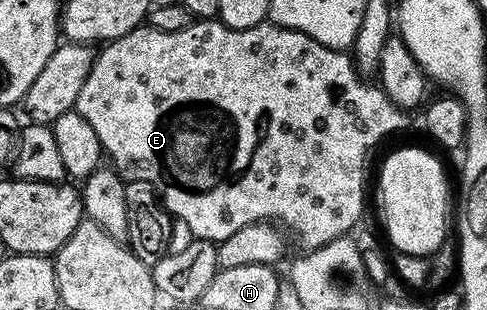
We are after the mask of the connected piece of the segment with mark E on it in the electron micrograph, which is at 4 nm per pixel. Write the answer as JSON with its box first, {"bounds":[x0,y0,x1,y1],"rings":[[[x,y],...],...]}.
{"bounds":[75,18,409,251],"rings":[[[218,18],[192,21],[185,29],[180,29],[177,33],[161,33],[161,29],[153,29],[150,25],[140,25],[129,33],[125,33],[125,37],[112,39],[110,43],[106,44],[96,54],[93,69],[89,73],[89,77],[85,77],[85,86],[81,89],[81,97],[77,97],[77,101],[75,102],[75,110],[81,113],[81,117],[85,117],[85,121],[89,121],[89,125],[93,125],[93,130],[97,133],[97,137],[101,141],[106,158],[108,160],[112,159],[115,162],[112,163],[114,170],[118,171],[124,180],[127,181],[149,181],[149,185],[153,185],[155,192],[159,194],[159,198],[163,206],[166,207],[168,215],[174,217],[178,222],[180,219],[192,231],[190,234],[194,238],[208,239],[209,242],[218,245],[224,243],[229,237],[233,237],[233,233],[237,233],[237,229],[252,227],[253,224],[264,221],[278,221],[280,224],[288,223],[295,230],[295,235],[299,238],[300,245],[303,246],[301,248],[307,251],[316,250],[318,247],[325,246],[327,242],[346,236],[348,233],[356,230],[355,222],[363,215],[363,190],[367,187],[367,158],[370,157],[371,150],[386,135],[391,135],[398,127],[405,126],[407,117],[409,117],[408,112],[395,105],[379,85],[375,83],[371,84],[371,81],[368,81],[364,76],[359,74],[359,70],[355,67],[354,58],[347,51],[335,51],[332,47],[321,45],[321,41],[317,41],[305,33],[294,31],[288,27],[279,27],[276,23],[270,21],[264,21],[253,25],[249,29],[241,29],[238,31],[237,29],[227,27],[223,23],[220,23]]]}

